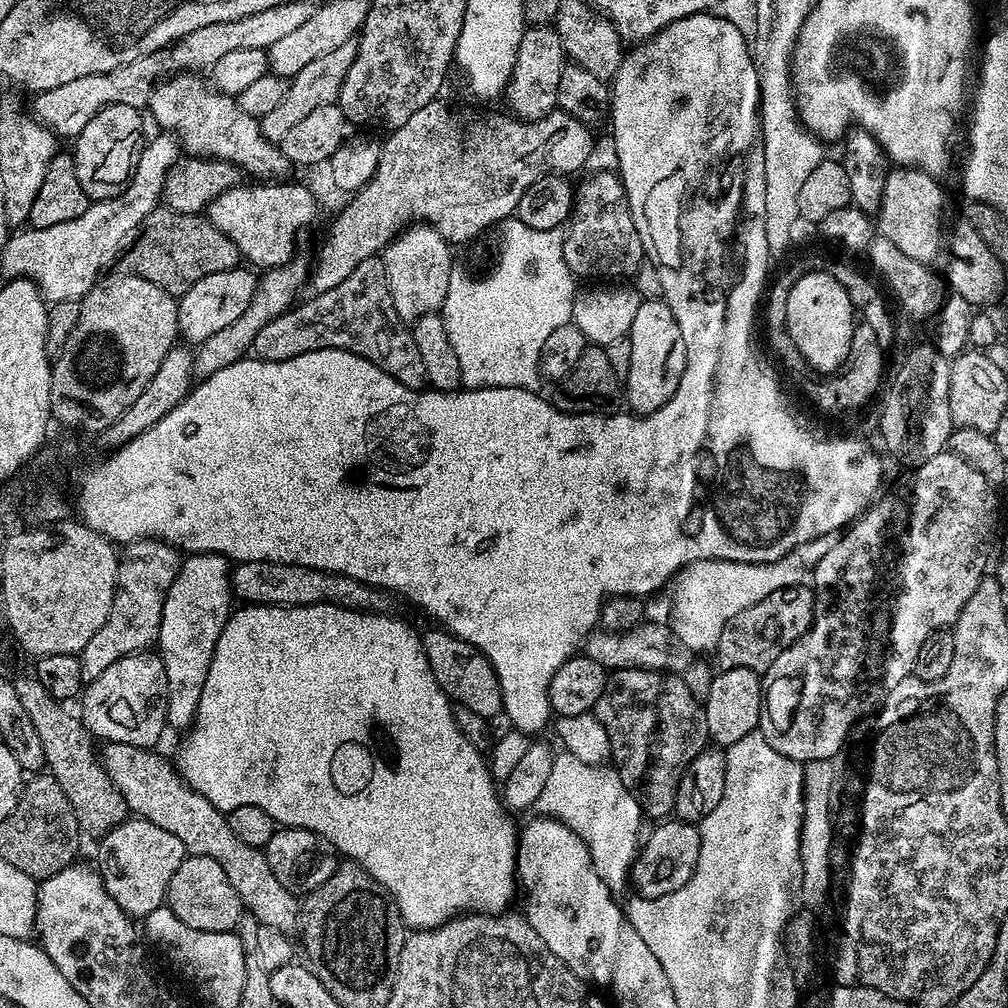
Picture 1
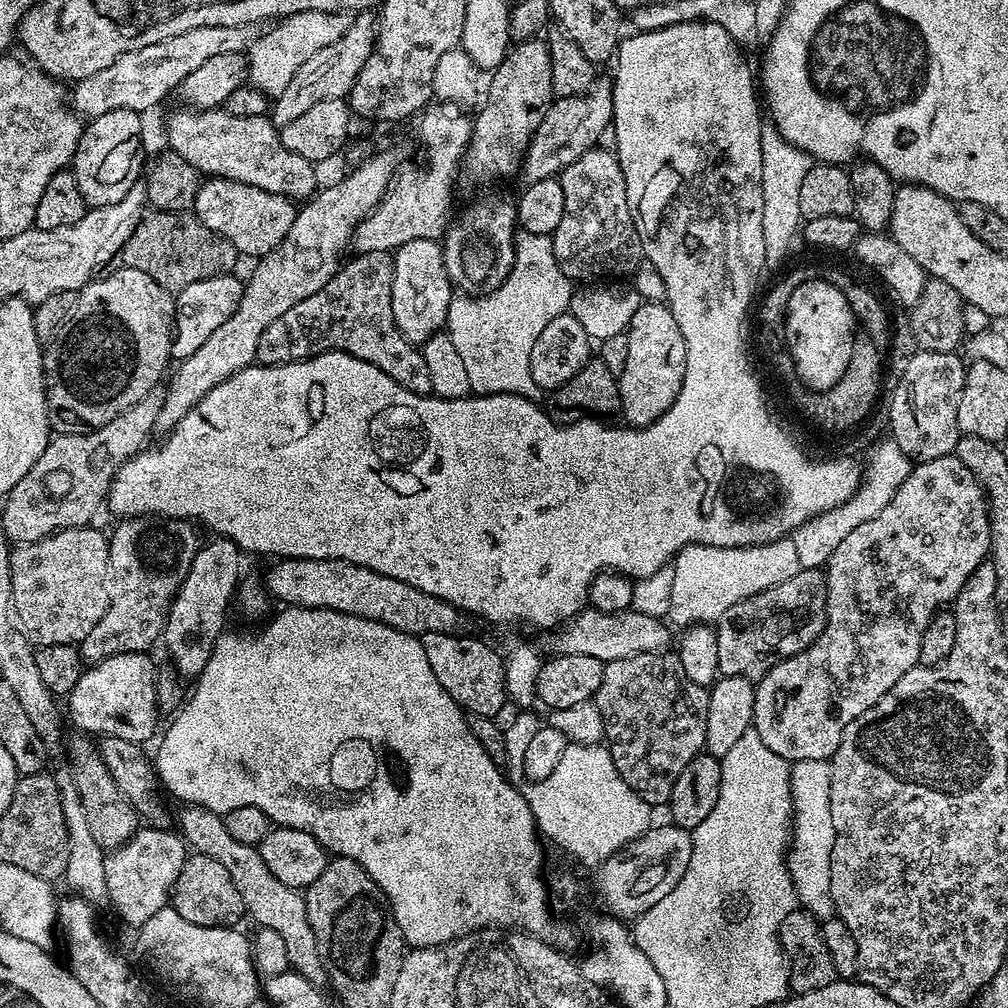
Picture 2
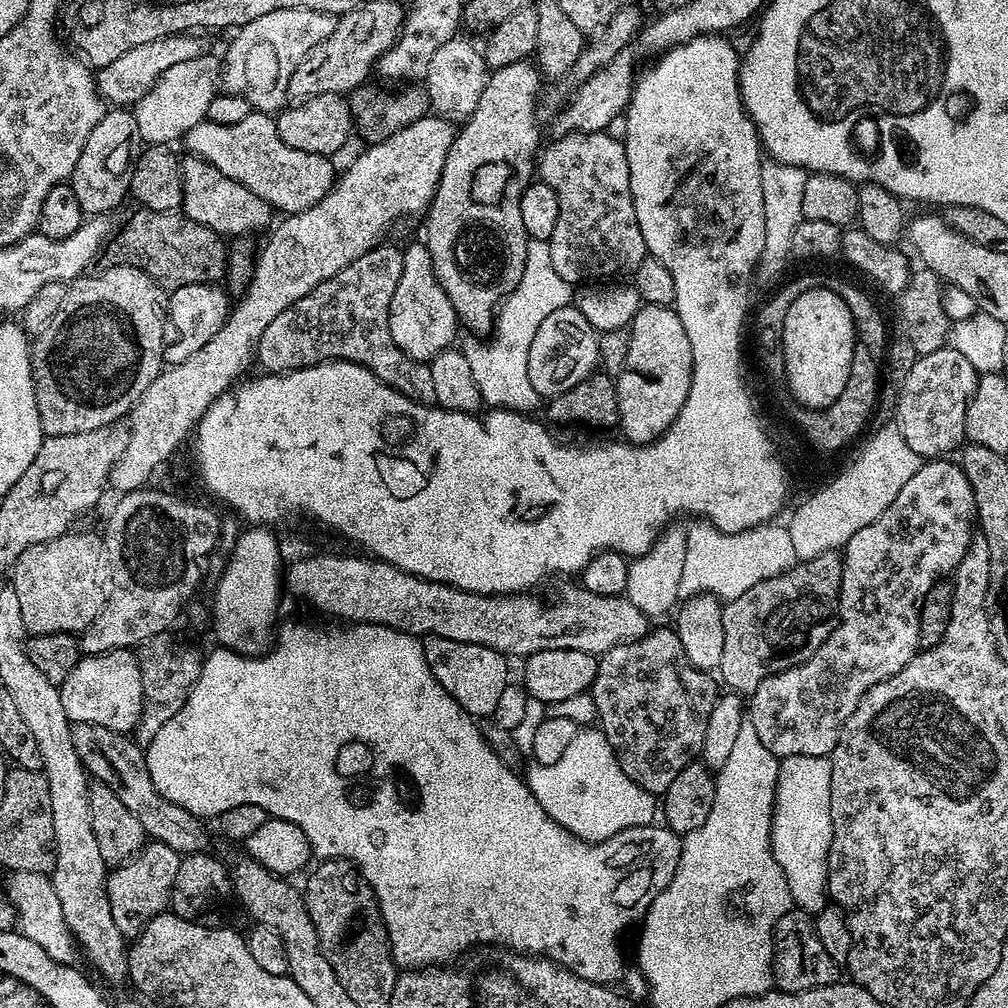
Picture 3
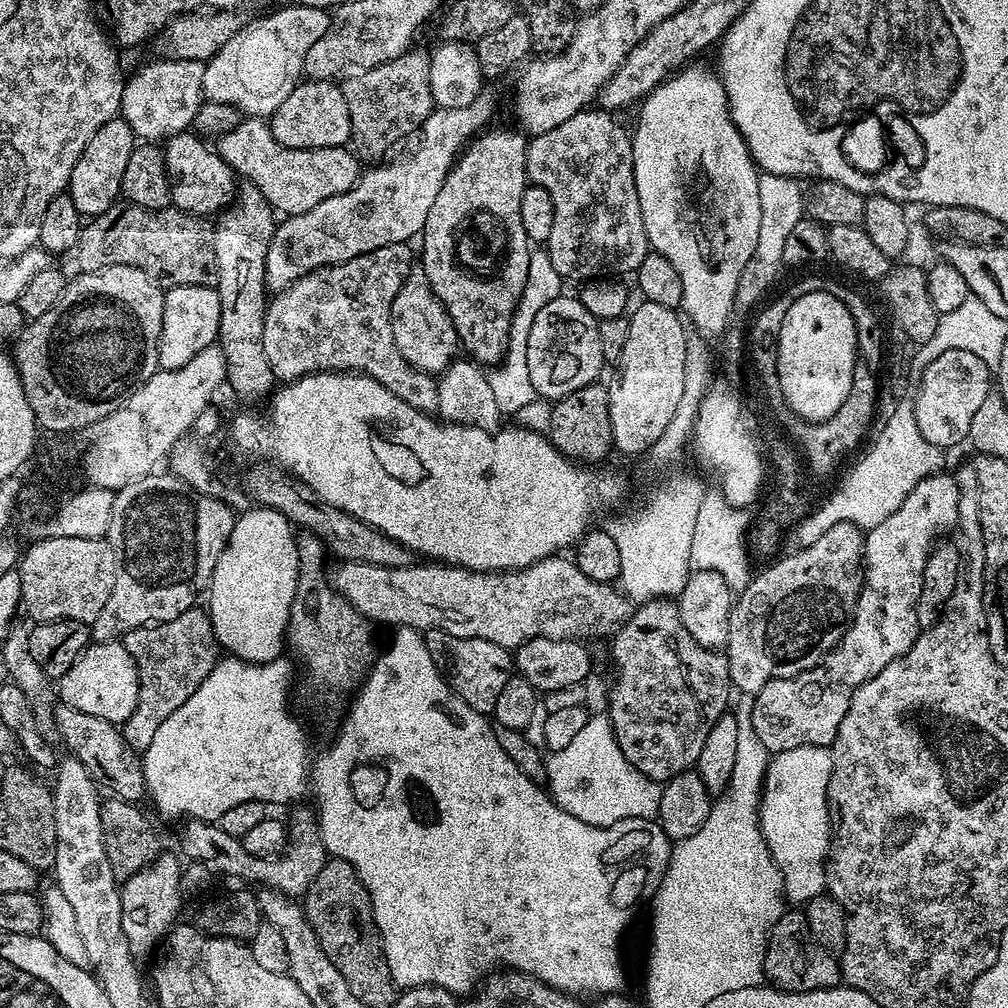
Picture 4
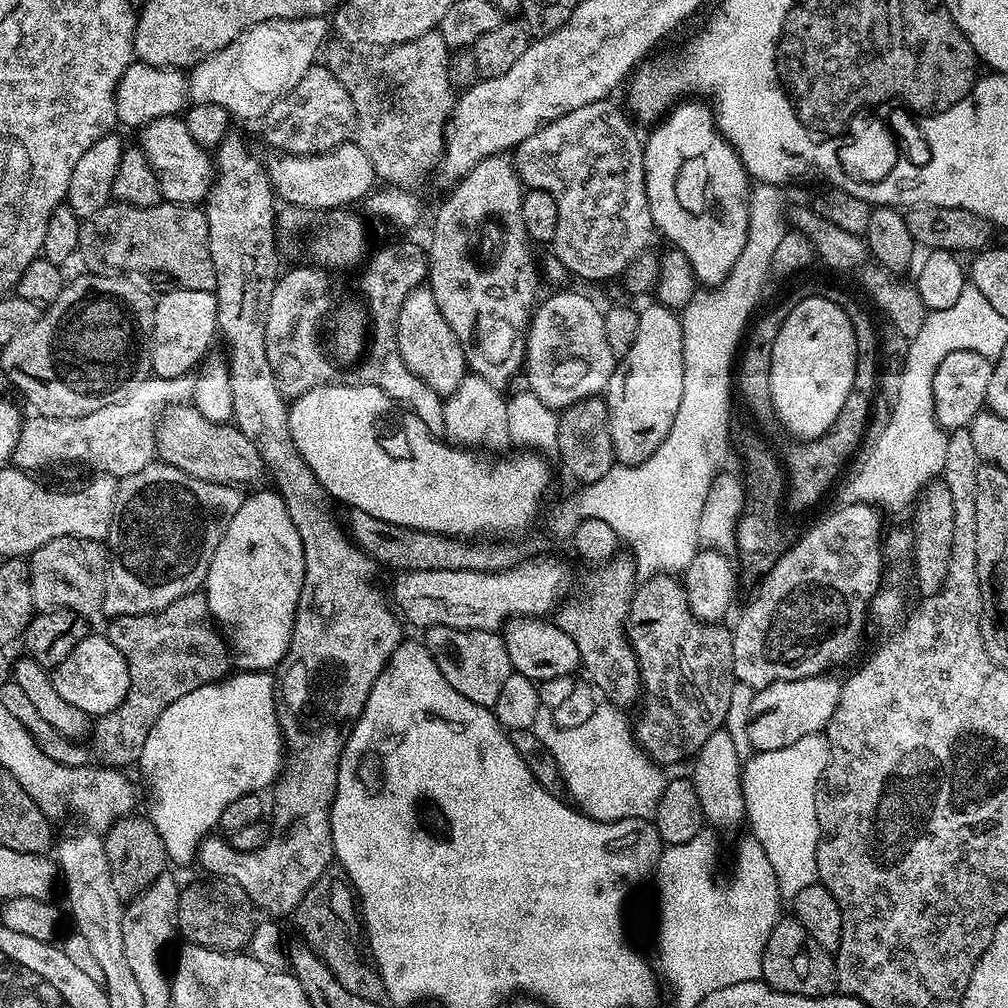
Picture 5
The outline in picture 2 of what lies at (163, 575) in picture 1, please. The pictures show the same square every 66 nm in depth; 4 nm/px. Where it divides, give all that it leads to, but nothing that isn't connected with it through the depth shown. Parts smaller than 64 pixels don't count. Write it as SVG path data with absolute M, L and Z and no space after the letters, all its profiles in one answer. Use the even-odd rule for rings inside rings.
M151 515L134 516L131 518L124 518L119 521L113 532L110 532L110 539L108 542L108 549L110 550L110 570L112 571L112 601L106 610L106 614L102 614L102 622L98 622L98 626L94 626L94 630L90 630L90 634L86 634L84 641L78 645L81 656L85 661L95 662L103 660L106 656L113 656L114 654L122 654L123 652L148 652L151 649L151 644L161 639L164 624L168 620L168 611L172 605L172 599L178 594L178 590L182 586L182 582L186 578L186 574L190 570L190 564L194 562L194 554L201 546L201 537L196 537L196 532L191 523L187 520L169 520L167 518L153 518ZM152 599L160 600L157 604L152 604Z

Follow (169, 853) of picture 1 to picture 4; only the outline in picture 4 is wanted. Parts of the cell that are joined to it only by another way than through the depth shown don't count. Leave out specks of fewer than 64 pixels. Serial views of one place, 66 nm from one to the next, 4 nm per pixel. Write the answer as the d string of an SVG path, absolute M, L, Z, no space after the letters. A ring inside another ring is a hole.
M157 855L151 864L147 864L138 874L134 874L120 884L122 930L126 933L126 942L130 942L133 956L137 958L143 958L152 947L155 949L167 936L169 930L181 919L180 875L182 864L175 855L173 856Z

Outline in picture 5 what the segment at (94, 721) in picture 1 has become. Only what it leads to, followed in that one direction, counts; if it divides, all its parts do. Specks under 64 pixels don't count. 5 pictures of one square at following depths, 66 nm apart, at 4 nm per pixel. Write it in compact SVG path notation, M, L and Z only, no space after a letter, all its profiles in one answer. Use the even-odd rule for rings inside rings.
M89 634L85 640L78 642L70 655L56 668L51 669L52 685L70 706L78 706L90 718L99 718L110 714L122 706L126 694L130 690L130 670L126 666L126 658L110 642L107 635Z

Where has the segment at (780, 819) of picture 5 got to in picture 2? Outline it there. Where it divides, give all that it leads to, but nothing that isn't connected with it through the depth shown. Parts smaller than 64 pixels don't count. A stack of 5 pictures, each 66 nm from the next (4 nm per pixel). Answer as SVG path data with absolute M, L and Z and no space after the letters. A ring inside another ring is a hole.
M806 758L791 765L792 830L788 845L788 873L794 886L797 905L823 922L833 919L830 894L830 854L834 850L834 818L830 818L832 765L827 760Z

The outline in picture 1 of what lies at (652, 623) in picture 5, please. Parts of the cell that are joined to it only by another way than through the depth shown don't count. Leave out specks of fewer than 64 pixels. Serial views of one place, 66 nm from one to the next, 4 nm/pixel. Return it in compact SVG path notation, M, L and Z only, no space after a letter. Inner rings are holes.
M648 668L615 669L608 677L594 713L598 722L606 728L606 735L612 747L611 763L622 778L626 790L634 794L645 817L671 817L676 807L680 775L686 770L686 766L690 766L690 762L694 762L696 755L710 744L706 730L706 714L701 701L690 694L683 675L651 672Z

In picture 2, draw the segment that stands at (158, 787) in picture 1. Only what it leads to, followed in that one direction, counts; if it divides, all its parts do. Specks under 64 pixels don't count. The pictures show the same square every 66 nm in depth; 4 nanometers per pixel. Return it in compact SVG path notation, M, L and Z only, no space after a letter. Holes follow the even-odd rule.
M195 806L181 807L179 835L185 845L193 853L209 855L219 864L226 866L231 881L242 898L245 913L253 920L253 925L274 930L284 941L286 954L290 954L291 971L297 972L311 984L320 986L325 983L324 967L320 964L320 956L316 953L314 932L310 930L310 918L306 918L306 902L297 889L286 886L286 882L278 882L273 872L262 862L259 847L237 842L230 838L226 831L223 815Z

